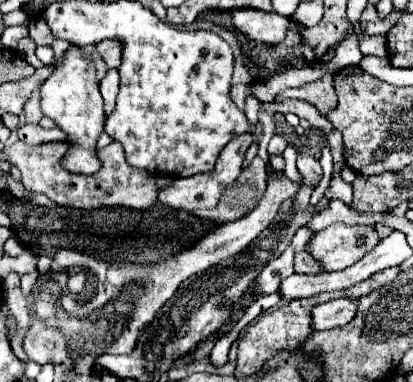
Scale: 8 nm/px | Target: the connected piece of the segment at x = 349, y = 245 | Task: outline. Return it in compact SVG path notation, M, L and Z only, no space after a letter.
M333 223L309 241L307 251L323 265L323 271L339 271L357 263L375 245L377 233L373 227L349 227L345 223Z

